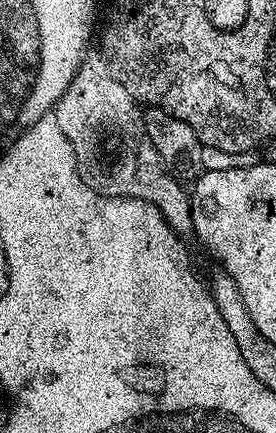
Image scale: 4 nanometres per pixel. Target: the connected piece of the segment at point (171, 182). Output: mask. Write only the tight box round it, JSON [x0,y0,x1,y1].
[54,53,193,236]

